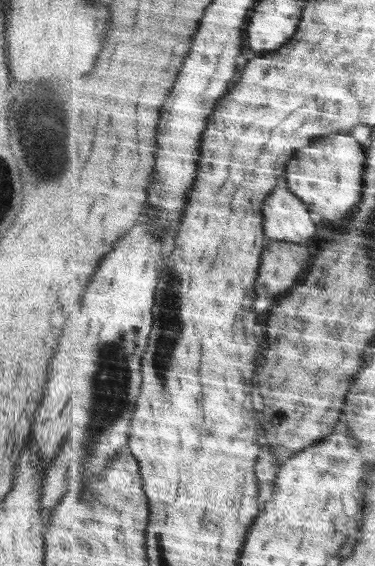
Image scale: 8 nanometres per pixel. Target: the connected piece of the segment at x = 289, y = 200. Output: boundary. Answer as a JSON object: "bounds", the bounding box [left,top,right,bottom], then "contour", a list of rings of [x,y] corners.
{"bounds":[266,188,318,242],"contour":[[[278,188],[266,202],[268,238],[288,242],[310,242],[318,234],[312,220],[312,206],[302,202],[288,188]]]}

